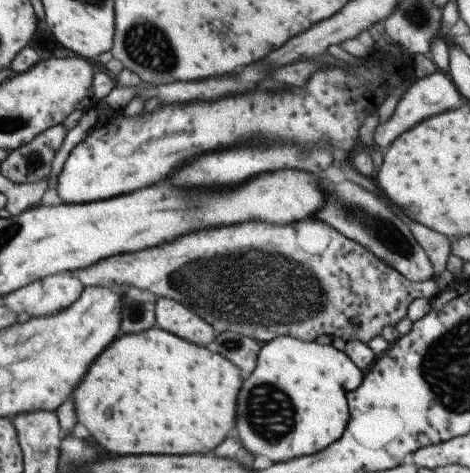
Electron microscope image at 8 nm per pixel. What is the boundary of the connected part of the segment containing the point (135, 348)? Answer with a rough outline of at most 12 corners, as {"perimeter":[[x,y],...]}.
{"perimeter":[[150,328],[74,390],[110,454],[206,454],[238,368]]}

